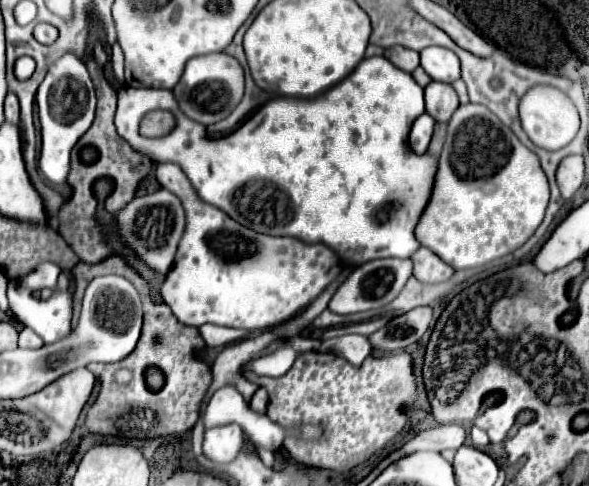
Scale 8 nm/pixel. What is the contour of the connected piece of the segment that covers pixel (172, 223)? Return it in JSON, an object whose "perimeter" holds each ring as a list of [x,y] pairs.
{"perimeter":[[[159,189],[151,195],[145,197],[135,197],[119,215],[117,215],[117,223],[119,223],[119,233],[121,239],[155,271],[159,271],[161,275],[167,273],[167,269],[173,263],[179,239],[183,235],[185,229],[185,211],[181,201],[169,193],[167,189]]]}

